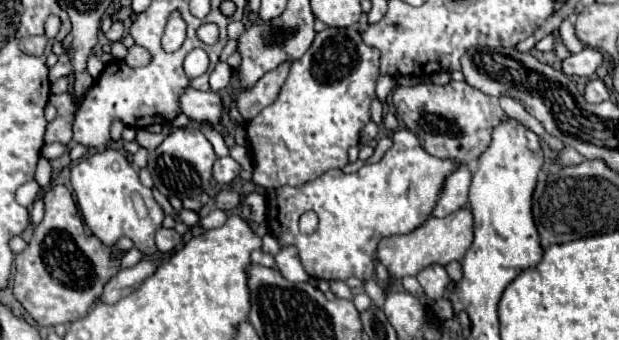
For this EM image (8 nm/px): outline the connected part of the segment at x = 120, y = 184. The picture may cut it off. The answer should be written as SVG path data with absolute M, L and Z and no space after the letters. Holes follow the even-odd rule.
M105 148L101 152L93 152L91 156L79 160L71 168L71 186L77 196L77 204L81 208L81 216L89 230L107 246L113 246L121 236L129 236L145 256L157 252L155 246L155 232L161 228L163 222L163 208L155 202L153 192L139 182L139 174L127 162L127 158L115 150ZM131 192L139 192L147 206L147 216L139 216L131 202Z

